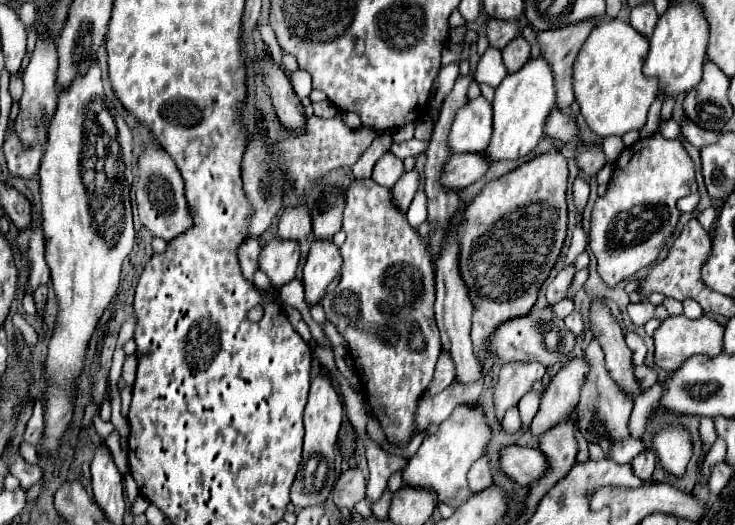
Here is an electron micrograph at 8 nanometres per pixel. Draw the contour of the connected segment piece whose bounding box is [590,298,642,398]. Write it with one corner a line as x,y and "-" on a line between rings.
594,298
592,308
590,308
590,330
594,338
602,344
606,352
606,366
610,370
612,380
616,382
618,388
626,390
632,398
640,394
642,390
638,388
634,374
632,374
632,352
624,342
624,332
618,324
618,320
612,316
608,304
604,298

